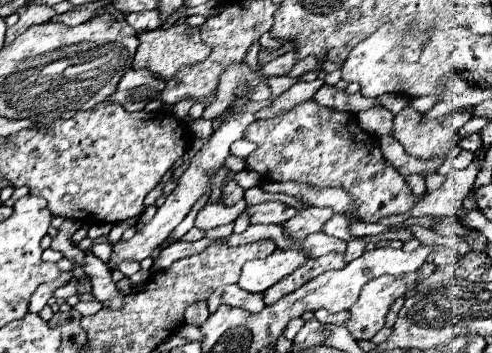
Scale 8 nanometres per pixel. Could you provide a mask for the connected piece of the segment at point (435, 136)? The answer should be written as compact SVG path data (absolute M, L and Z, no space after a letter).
M404 107L394 117L394 139L408 155L418 159L444 159L450 151L452 135L468 121L468 107L454 111L442 119L420 123L420 113Z

